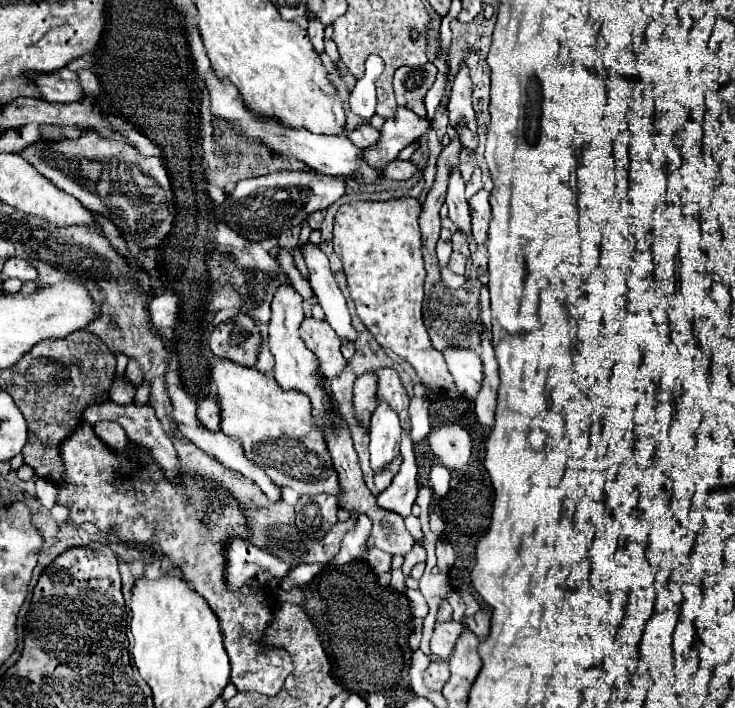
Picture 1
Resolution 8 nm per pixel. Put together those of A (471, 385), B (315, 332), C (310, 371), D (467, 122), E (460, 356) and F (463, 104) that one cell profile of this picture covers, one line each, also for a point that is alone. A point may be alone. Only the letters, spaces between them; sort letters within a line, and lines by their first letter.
A E
B
C
D F

